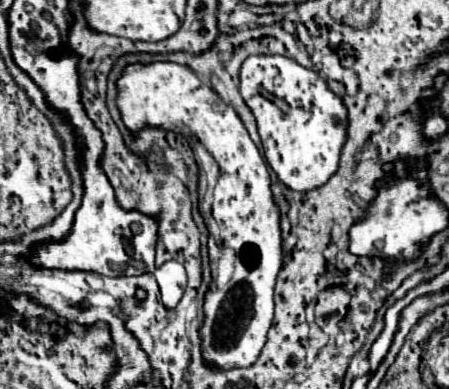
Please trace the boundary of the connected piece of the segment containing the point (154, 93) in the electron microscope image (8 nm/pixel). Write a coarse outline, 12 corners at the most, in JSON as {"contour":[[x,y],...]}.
{"contour":[[177,63],[129,65],[123,123],[189,129],[219,161],[203,359],[249,367],[283,265],[267,165],[237,113]]}

